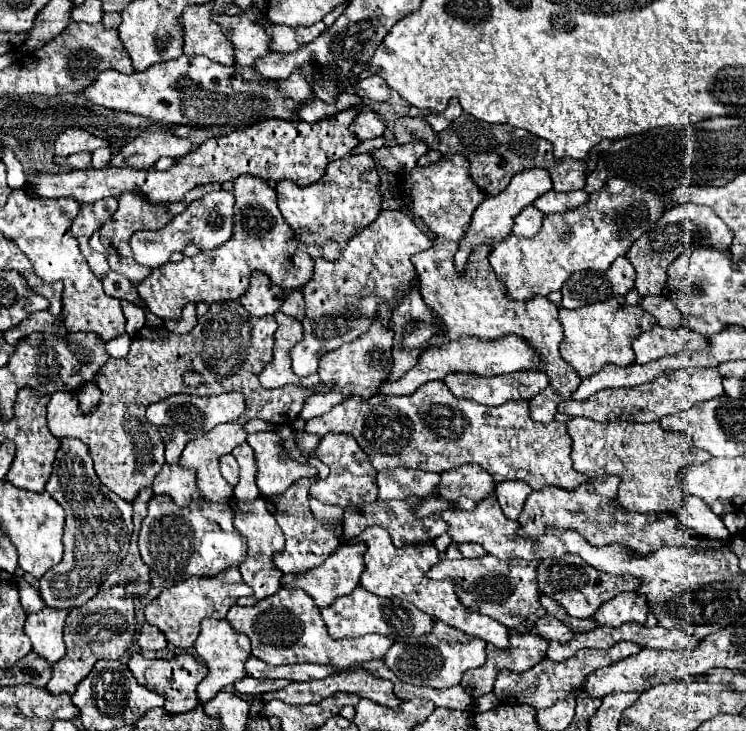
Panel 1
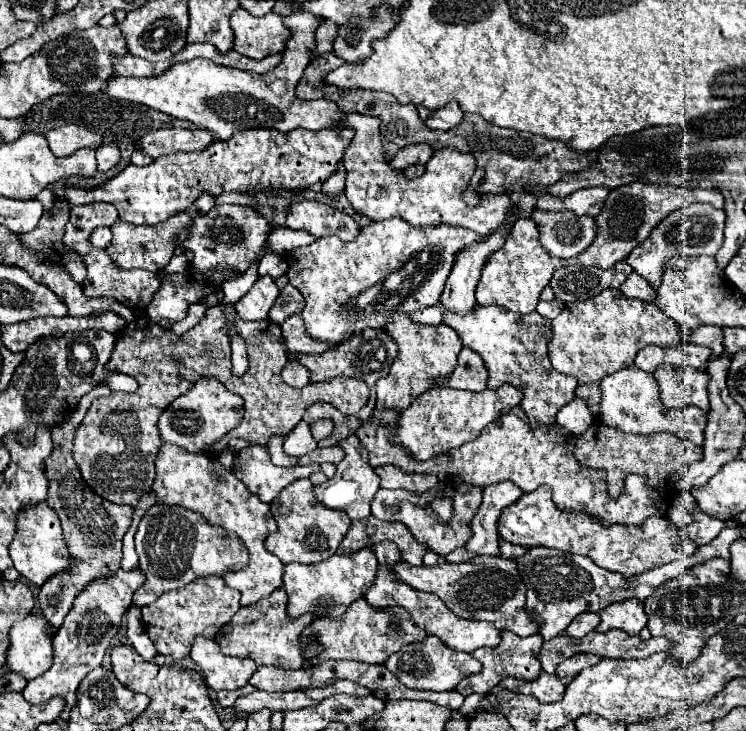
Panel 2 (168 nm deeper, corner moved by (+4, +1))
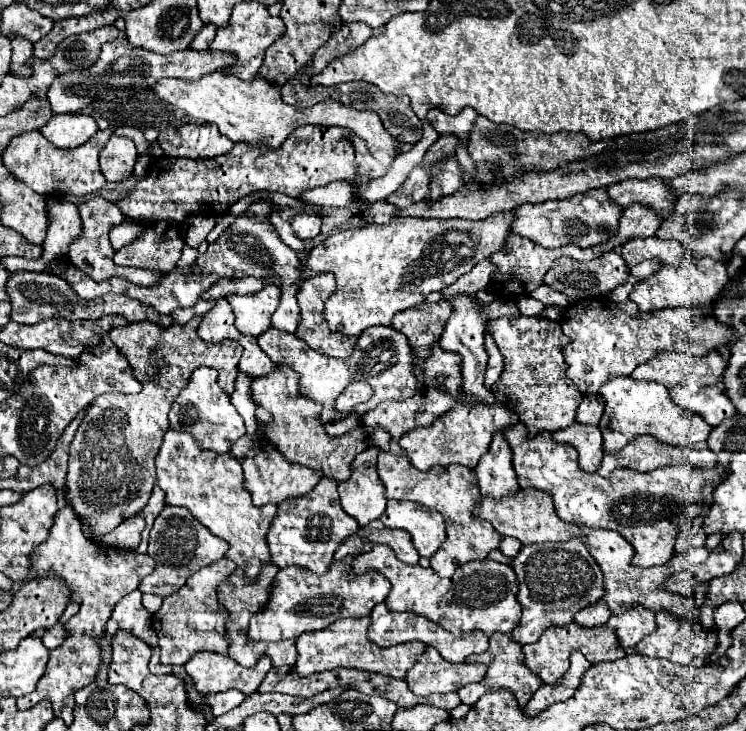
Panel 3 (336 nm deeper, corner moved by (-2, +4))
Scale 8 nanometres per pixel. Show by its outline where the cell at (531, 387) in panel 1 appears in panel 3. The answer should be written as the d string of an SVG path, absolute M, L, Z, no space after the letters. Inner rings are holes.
M458 402L452 410L442 414L434 426L414 428L408 430L400 438L400 446L408 452L410 462L418 470L428 470L432 466L448 466L448 464L462 464L474 468L478 458L488 450L492 436L510 424L514 424L518 416L504 404L496 402L494 406L482 406L480 402Z

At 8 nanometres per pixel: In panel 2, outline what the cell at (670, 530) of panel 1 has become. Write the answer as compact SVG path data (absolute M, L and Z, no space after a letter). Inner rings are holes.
M540 485L532 493L524 493L514 505L506 507L500 513L498 535L502 541L508 541L512 545L522 545L522 547L542 545L566 553L586 555L598 567L622 573L624 577L640 575L648 569L688 557L692 551L690 547L684 547L682 531L666 517L650 517L644 525L640 525L640 529L626 525L614 525L604 529L598 521L592 521L592 517L588 517L586 513L572 515L556 509L556 505L552 503L550 489L546 485Z

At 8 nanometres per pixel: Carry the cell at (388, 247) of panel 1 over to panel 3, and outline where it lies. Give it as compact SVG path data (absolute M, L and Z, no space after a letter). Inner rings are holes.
M512 212L486 220L406 218L386 226L362 226L330 234L304 252L304 268L334 274L336 292L326 300L324 320L332 332L360 336L370 326L390 326L394 314L422 304L430 292L454 284L472 266L502 250L510 234Z

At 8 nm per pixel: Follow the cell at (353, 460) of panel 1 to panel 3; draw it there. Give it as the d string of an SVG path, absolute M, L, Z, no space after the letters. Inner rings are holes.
M368 446L368 450L354 458L350 480L338 484L342 510L356 518L360 526L380 518L386 508L384 486L376 472L376 456L378 448Z

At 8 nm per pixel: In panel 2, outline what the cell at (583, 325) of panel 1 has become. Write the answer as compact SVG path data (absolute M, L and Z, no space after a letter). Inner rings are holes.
M606 289L600 295L572 303L552 319L552 341L548 345L548 357L552 367L560 373L574 375L580 385L598 383L602 377L634 365L634 357L646 345L672 347L690 341L690 329L664 317L656 305L640 299L628 299L620 289Z

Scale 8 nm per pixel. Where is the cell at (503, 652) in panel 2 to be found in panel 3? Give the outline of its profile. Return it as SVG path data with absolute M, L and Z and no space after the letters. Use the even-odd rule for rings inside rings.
M502 632L492 634L492 636L490 636L490 648L488 648L484 654L474 654L474 656L466 658L466 662L472 662L472 664L474 664L474 662L482 662L482 664L488 666L488 672L486 672L486 676L482 678L482 682L474 682L474 684L464 686L462 690L458 690L460 700L462 700L464 704L468 704L468 706L474 706L476 700L478 700L484 692L492 692L492 690L498 690L498 688L504 686L504 688L510 688L510 690L514 692L514 696L516 696L516 700L518 700L518 704L520 704L520 708L524 708L526 702L530 700L530 696L532 696L532 694L540 688L540 684L542 684L542 680L524 664L522 644L514 642L514 640L510 638L510 634L502 634Z

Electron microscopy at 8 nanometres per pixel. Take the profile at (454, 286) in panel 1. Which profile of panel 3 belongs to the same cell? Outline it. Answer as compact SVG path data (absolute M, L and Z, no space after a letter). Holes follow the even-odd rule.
M520 314L492 320L486 330L504 356L504 370L492 388L494 396L518 414L520 422L526 424L530 436L542 430L556 432L568 428L576 420L576 408L582 402L582 392L566 376L562 346L566 346L570 338L562 334L560 324L544 316Z

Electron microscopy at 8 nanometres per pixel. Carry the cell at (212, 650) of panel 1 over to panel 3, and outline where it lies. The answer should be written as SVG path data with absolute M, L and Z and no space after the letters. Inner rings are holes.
M198 652L186 662L186 672L192 676L202 694L216 694L236 688L244 694L258 690L266 672L272 668L270 658L262 656L256 668L244 668L224 654Z

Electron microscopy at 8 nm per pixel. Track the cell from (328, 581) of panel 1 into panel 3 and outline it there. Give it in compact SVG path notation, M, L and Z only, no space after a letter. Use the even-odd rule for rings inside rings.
M346 556L344 560L334 560L330 570L326 570L326 574L314 574L312 570L306 570L302 566L286 566L280 568L278 576L276 576L276 584L272 588L272 596L270 602L266 604L266 608L262 610L262 614L256 614L250 620L250 640L296 640L302 632L306 630L322 630L328 624L336 622L338 618L354 618L354 616L366 616L370 614L370 610L382 602L386 598L386 594L390 592L390 582L386 582L386 578L382 578L382 574L374 572L366 572L366 574L354 574L352 570L352 562L354 556Z

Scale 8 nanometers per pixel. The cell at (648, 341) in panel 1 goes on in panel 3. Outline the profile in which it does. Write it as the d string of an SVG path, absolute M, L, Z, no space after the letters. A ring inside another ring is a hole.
M718 352L694 358L690 354L654 354L654 358L632 372L632 378L656 380L666 388L674 388L684 378L696 378L698 384L716 384L726 368L726 360Z

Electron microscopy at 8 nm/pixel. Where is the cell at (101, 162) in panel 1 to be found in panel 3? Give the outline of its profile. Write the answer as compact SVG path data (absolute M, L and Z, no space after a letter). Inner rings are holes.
M112 136L100 152L100 170L108 182L126 178L136 164L136 146L130 138Z

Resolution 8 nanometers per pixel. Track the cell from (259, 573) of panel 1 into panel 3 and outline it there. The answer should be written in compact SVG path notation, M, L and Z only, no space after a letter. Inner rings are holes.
M168 430L156 456L156 474L156 482L164 490L166 502L188 508L192 516L198 518L210 532L214 532L218 538L224 538L230 544L226 558L230 558L244 572L248 582L254 582L260 576L262 566L270 564L266 534L278 508L276 504L260 508L252 504L252 498L244 486L240 462L232 458L232 454L200 450L194 438L186 432Z

